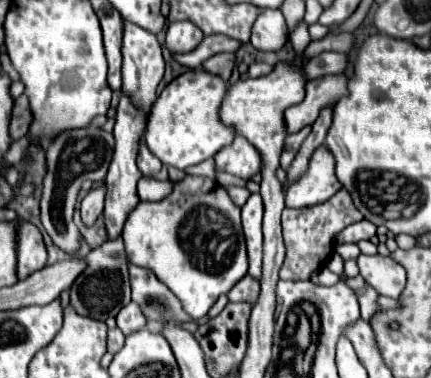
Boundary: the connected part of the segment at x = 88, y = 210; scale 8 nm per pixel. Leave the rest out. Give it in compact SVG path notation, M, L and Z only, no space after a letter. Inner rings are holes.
M102 183L96 189L92 189L82 199L82 221L86 225L92 225L96 221L96 217L104 211L104 197L106 197L106 183Z

